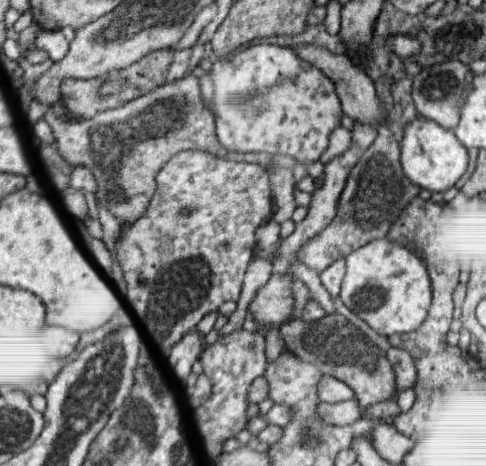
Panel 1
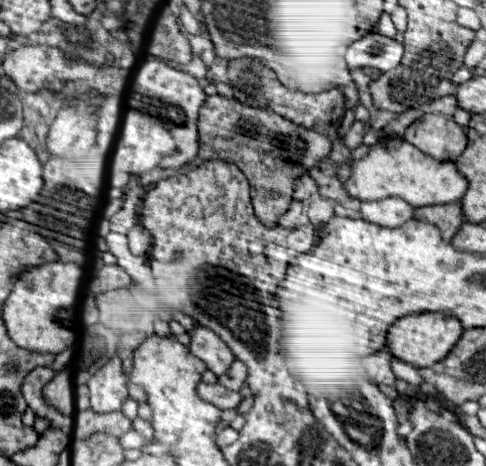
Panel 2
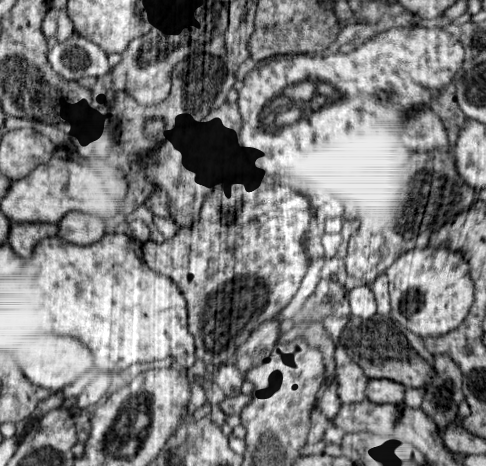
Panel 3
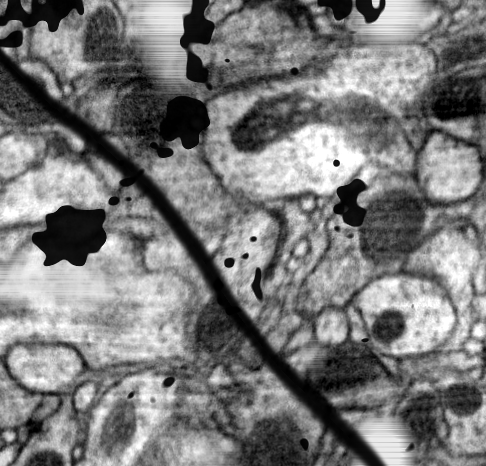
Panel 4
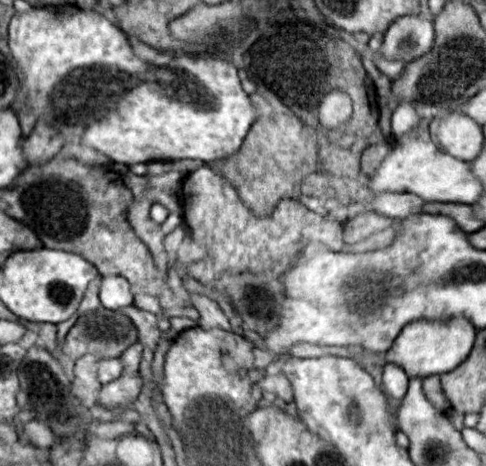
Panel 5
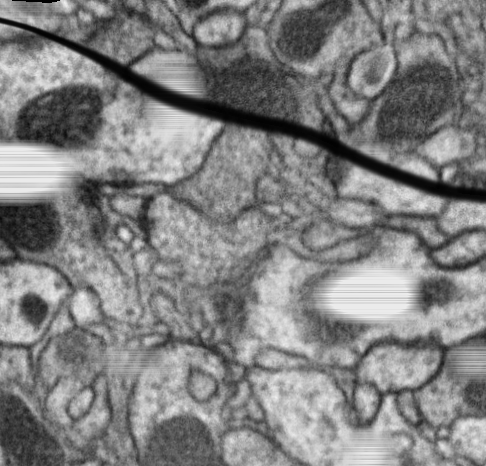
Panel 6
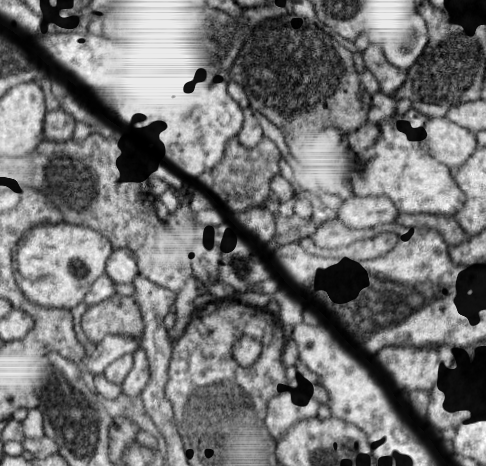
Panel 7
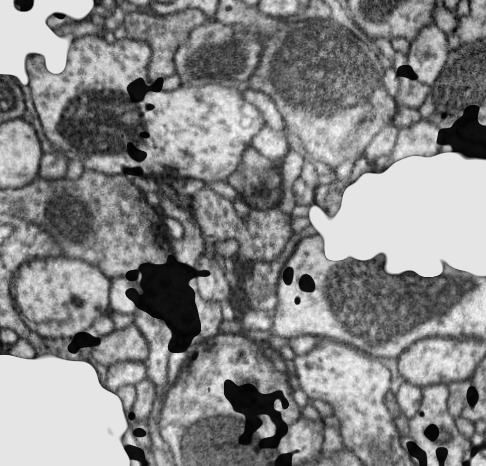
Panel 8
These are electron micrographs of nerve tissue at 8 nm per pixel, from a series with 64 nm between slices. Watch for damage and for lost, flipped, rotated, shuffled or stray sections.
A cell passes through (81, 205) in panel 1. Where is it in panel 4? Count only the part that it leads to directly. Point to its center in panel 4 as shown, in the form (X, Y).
(141, 228)

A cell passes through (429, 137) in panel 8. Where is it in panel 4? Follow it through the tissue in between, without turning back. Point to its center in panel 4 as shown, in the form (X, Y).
(60, 181)

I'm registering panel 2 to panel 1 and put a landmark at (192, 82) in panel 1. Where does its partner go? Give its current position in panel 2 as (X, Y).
(217, 96)

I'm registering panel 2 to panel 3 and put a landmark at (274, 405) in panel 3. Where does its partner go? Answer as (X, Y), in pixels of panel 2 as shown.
(183, 400)

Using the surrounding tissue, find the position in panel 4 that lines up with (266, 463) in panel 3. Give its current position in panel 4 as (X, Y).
(271, 464)

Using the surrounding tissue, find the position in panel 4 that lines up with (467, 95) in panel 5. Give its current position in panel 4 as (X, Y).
(3, 114)

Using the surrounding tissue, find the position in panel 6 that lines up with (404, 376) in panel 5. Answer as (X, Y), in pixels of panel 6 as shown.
(376, 391)

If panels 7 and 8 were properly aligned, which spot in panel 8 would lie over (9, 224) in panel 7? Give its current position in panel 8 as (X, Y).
(6, 256)

